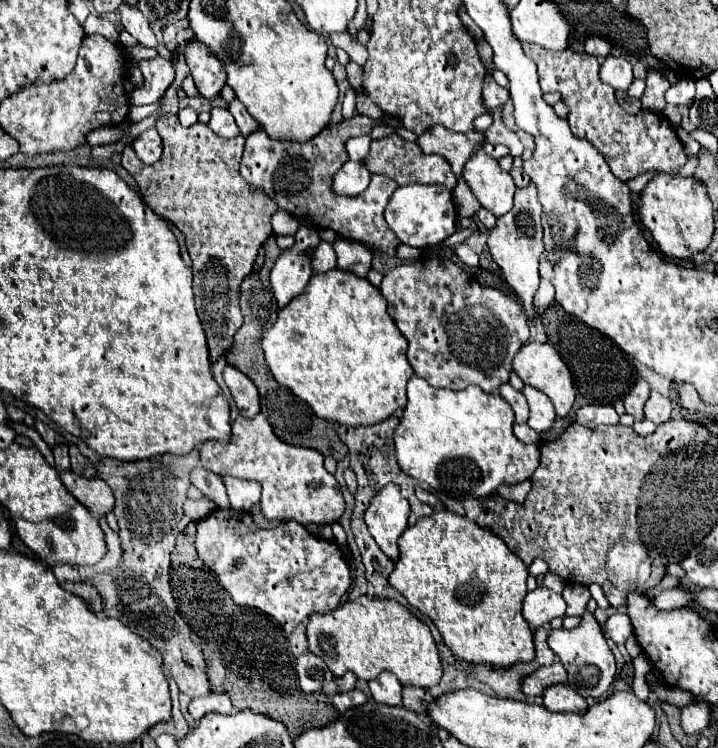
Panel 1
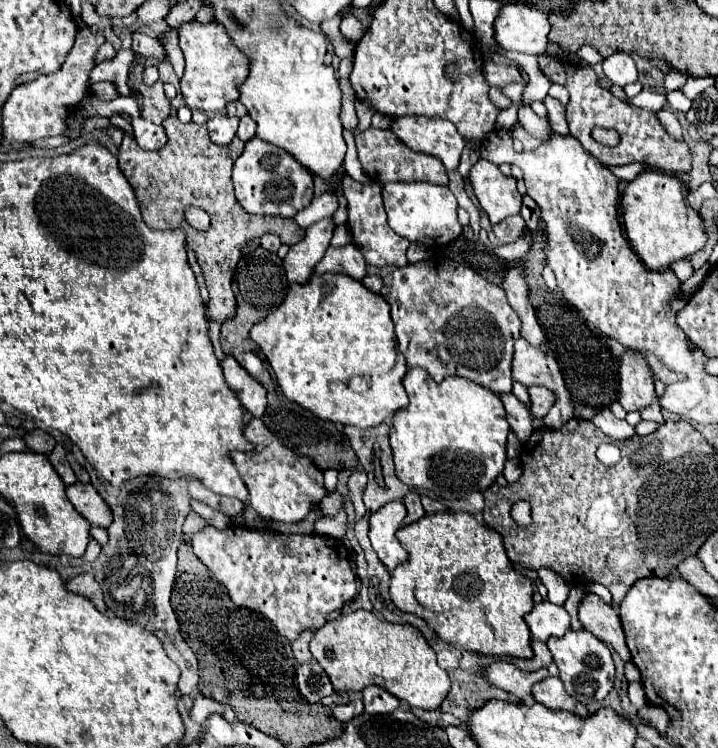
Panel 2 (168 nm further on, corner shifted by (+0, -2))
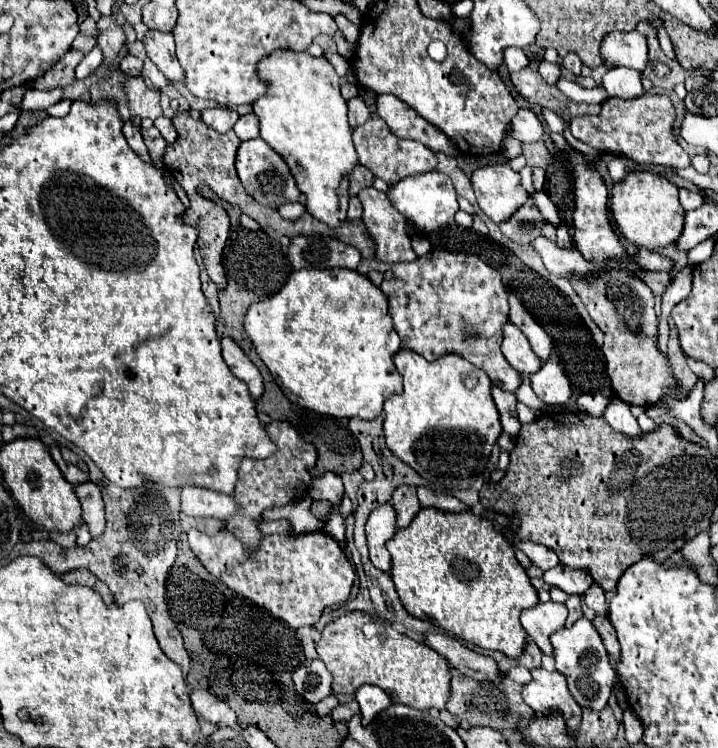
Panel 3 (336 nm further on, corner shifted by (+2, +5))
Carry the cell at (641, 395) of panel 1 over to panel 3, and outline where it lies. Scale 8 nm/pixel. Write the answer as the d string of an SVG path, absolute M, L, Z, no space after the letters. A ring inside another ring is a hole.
M623 270L603 272L595 282L585 282L577 276L569 276L567 280L579 294L593 322L597 322L597 326L605 334L605 344L601 350L615 396L619 396L627 404L643 408L657 404L663 396L671 392L677 396L677 400L685 400L689 396L685 390L677 390L679 382L673 376L669 356L657 350L659 320L653 308L653 292L643 280Z

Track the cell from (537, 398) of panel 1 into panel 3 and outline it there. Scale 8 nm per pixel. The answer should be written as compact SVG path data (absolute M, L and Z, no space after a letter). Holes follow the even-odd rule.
M545 362L541 370L531 374L529 378L531 378L533 392L549 406L565 404L571 398L571 384L563 368L555 362Z

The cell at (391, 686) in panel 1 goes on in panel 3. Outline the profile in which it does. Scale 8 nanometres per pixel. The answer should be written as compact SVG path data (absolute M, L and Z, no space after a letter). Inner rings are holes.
M365 684L365 686L361 686L359 690L357 690L357 694L355 694L355 700L357 700L357 704L359 704L359 708L361 708L361 722L367 726L379 712L383 712L391 702L389 702L389 696L381 690L381 688L377 688L377 686L373 686L373 684Z

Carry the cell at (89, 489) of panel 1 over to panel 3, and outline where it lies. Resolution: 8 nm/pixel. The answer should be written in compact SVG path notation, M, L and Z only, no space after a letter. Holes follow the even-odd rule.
M85 482L73 486L75 494L81 502L81 520L87 524L93 538L99 538L105 532L105 506L95 482Z

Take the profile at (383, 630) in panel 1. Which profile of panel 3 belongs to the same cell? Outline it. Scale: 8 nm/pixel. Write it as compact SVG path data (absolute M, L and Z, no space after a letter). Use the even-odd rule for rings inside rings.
M347 612L341 618L337 618L335 622L327 624L323 628L323 638L317 646L317 654L323 660L323 664L327 666L327 670L333 674L333 692L355 694L361 684L375 684L385 690L385 694L391 698L393 704L405 704L405 706L411 706L417 710L429 710L429 708L445 710L445 704L449 702L451 672L449 672L445 658L441 658L439 654L433 654L433 650L429 650L425 644L415 642L415 640L395 632L389 624L385 624L383 620L377 620L375 616L369 616L363 612ZM367 624L375 626L375 630L377 630L375 634L371 634L371 638L365 634Z

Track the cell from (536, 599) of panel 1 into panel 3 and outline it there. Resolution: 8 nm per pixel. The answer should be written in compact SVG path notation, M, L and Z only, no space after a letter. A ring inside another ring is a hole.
M545 602L537 604L533 608L527 608L521 614L521 626L525 632L535 640L535 644L541 648L543 654L553 654L553 646L549 642L549 636L565 626L567 620L567 606L557 602Z

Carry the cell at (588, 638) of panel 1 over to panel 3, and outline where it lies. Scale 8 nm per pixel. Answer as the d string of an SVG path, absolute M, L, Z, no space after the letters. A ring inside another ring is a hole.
M581 616L571 628L561 628L559 632L555 632L551 636L551 644L555 648L557 670L567 676L569 692L577 700L577 704L595 712L603 710L615 686L615 670L609 662L609 654L601 642L601 636L593 628L593 624L585 616Z

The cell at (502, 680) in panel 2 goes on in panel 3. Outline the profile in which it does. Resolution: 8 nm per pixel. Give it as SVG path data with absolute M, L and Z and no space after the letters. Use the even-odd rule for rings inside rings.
M425 634L425 644L429 648L433 648L437 654L441 654L451 668L457 668L461 674L473 678L473 680L493 680L493 678L501 678L497 664L481 654L475 654L473 650L465 648L463 644L459 644L457 640L443 636L443 634Z

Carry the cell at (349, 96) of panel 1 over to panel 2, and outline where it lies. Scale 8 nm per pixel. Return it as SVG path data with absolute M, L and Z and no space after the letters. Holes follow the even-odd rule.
M345 129L343 137L345 137L345 143L347 143L347 155L345 155L345 171L347 171L347 175L353 177L353 179L357 179L359 183L369 183L371 179L363 173L361 163L357 159L357 147L355 147L355 135L353 135L353 131Z

